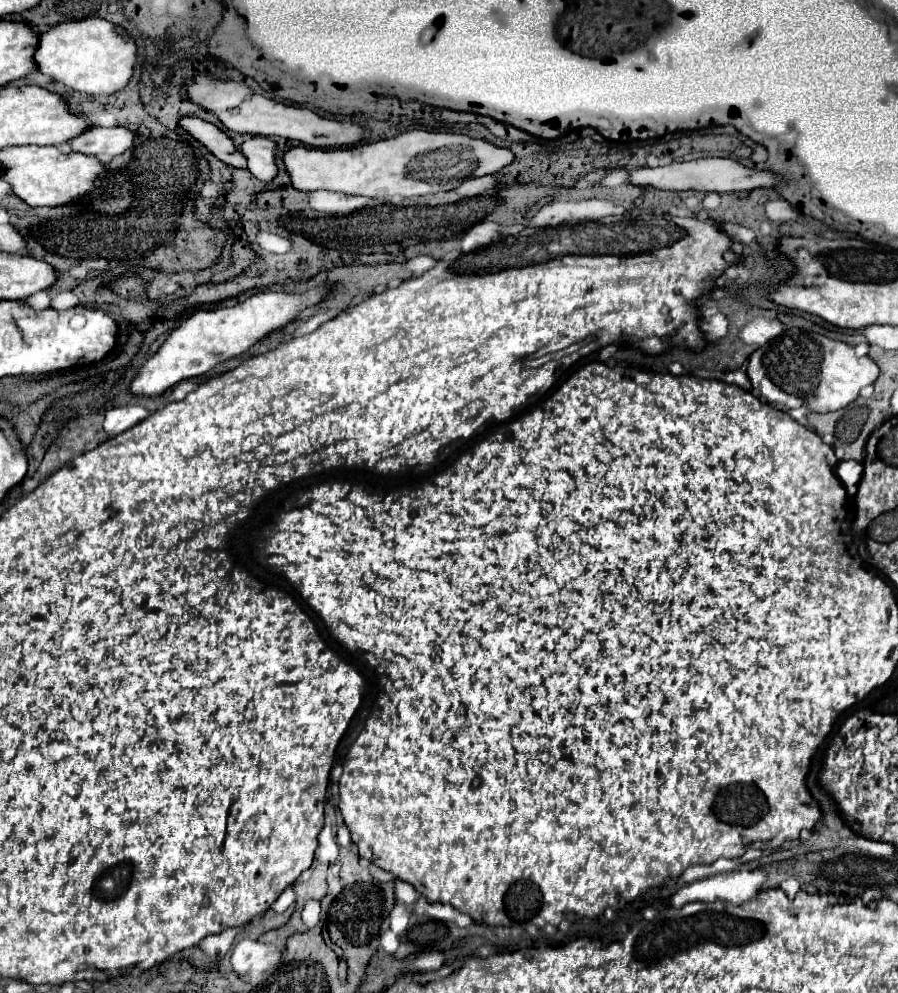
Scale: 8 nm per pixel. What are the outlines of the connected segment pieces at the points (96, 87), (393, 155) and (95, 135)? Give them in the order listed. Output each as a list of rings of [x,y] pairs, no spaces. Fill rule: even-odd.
[[[105,18],[63,22],[41,34],[35,62],[41,74],[53,76],[67,88],[85,94],[113,94],[123,90],[135,74],[137,44],[131,34]]]
[[[409,130],[395,138],[357,144],[353,148],[305,148],[297,146],[283,156],[291,182],[297,190],[333,190],[369,198],[389,196],[425,196],[433,192],[453,190],[463,178],[487,176],[503,170],[515,160],[509,148],[495,146],[487,140],[469,138],[453,132]]]
[[[93,126],[79,138],[73,138],[69,146],[75,152],[95,156],[101,162],[108,164],[115,156],[133,148],[135,136],[137,134],[125,126],[117,126],[117,128]]]

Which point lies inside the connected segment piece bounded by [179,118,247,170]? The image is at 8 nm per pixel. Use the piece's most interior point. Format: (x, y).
(214, 138)

